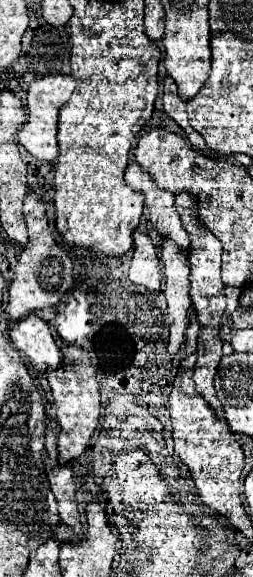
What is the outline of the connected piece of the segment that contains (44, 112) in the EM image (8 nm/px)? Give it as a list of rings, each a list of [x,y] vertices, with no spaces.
[[[48,74],[41,79],[35,79],[31,85],[29,85],[29,91],[27,91],[27,109],[29,109],[29,115],[27,115],[27,121],[23,125],[23,129],[19,131],[19,143],[37,159],[43,159],[43,161],[53,161],[59,153],[59,147],[57,147],[57,113],[59,113],[59,107],[67,103],[67,99],[71,97],[73,89],[77,87],[75,79],[71,75],[63,74]]]

